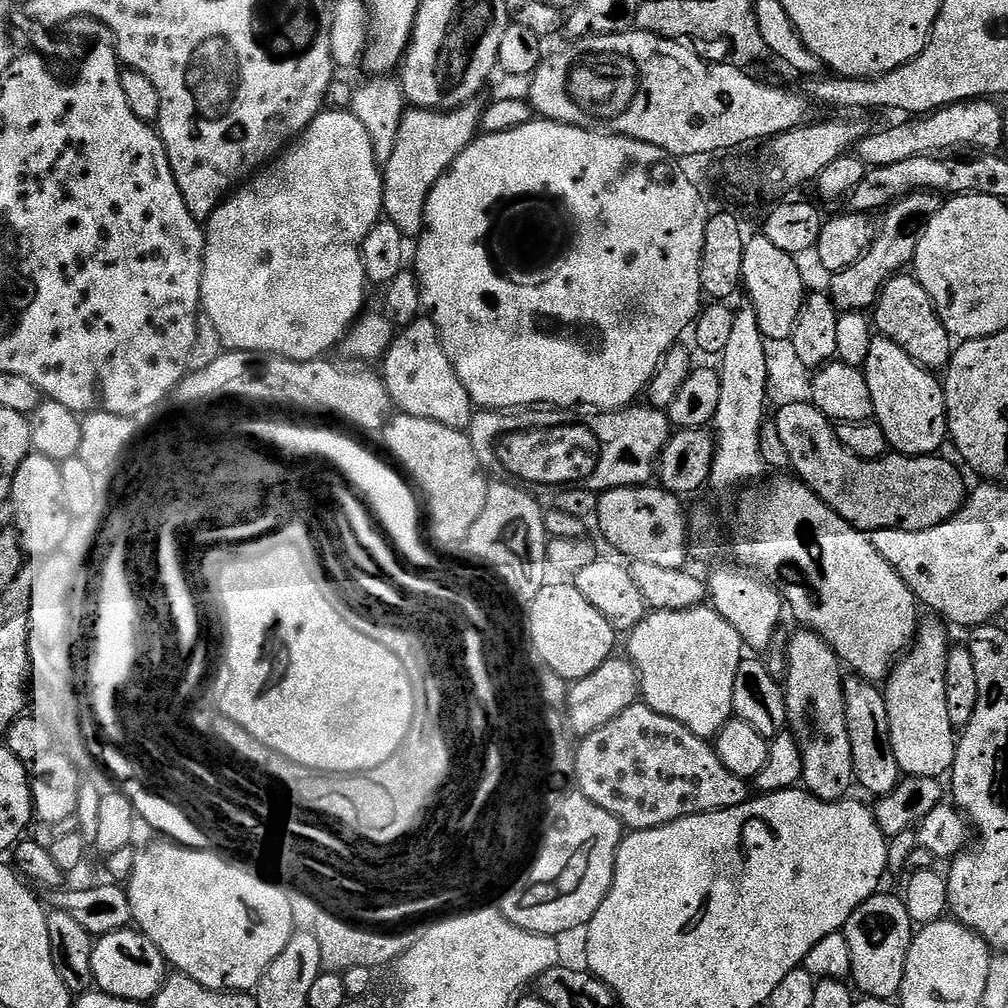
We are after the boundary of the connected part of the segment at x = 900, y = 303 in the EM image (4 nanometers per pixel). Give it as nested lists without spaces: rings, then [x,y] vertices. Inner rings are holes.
[[[901,274],[893,276],[880,292],[874,305],[874,328],[879,335],[885,336],[890,342],[902,346],[906,354],[915,364],[920,364],[929,370],[947,369],[952,361],[954,338],[942,326],[938,314],[934,310],[934,302],[921,284],[916,281],[915,275]]]

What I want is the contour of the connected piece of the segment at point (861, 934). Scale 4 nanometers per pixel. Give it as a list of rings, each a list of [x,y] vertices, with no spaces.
[[[877,894],[862,902],[862,906],[858,906],[854,914],[850,914],[842,931],[850,942],[851,983],[857,989],[860,987],[865,997],[892,1000],[900,995],[902,974],[906,966],[906,954],[912,945],[914,925],[903,899],[899,895],[884,895]]]

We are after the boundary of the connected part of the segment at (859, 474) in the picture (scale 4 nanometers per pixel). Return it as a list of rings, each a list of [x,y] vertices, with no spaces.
[[[807,404],[782,405],[775,409],[774,423],[778,430],[778,438],[786,446],[790,456],[791,471],[804,485],[826,506],[830,506],[846,522],[859,528],[861,532],[869,534],[883,528],[897,528],[898,530],[930,530],[939,524],[945,524],[951,516],[960,511],[966,499],[966,487],[960,477],[961,469],[939,456],[902,456],[889,454],[878,460],[863,460],[858,458],[838,438],[833,421],[816,409],[816,405]]]

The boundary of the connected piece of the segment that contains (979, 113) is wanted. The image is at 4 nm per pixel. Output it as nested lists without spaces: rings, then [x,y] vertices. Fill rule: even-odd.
[[[981,98],[963,104],[949,104],[919,118],[905,119],[908,120],[905,124],[896,124],[885,132],[873,131],[865,136],[856,144],[855,155],[868,168],[881,168],[906,162],[906,158],[935,156],[958,148],[979,148],[981,152],[999,149],[1004,140],[1004,116],[996,104],[999,103]]]

